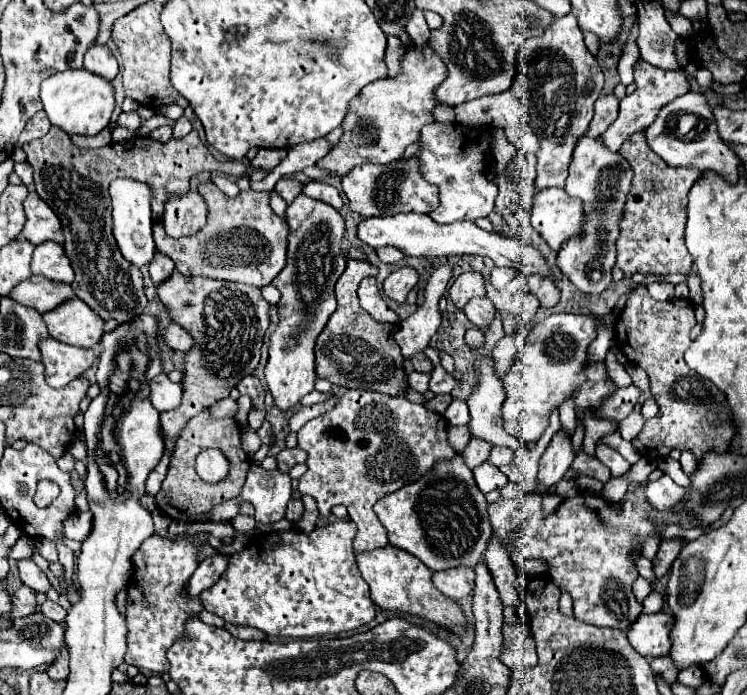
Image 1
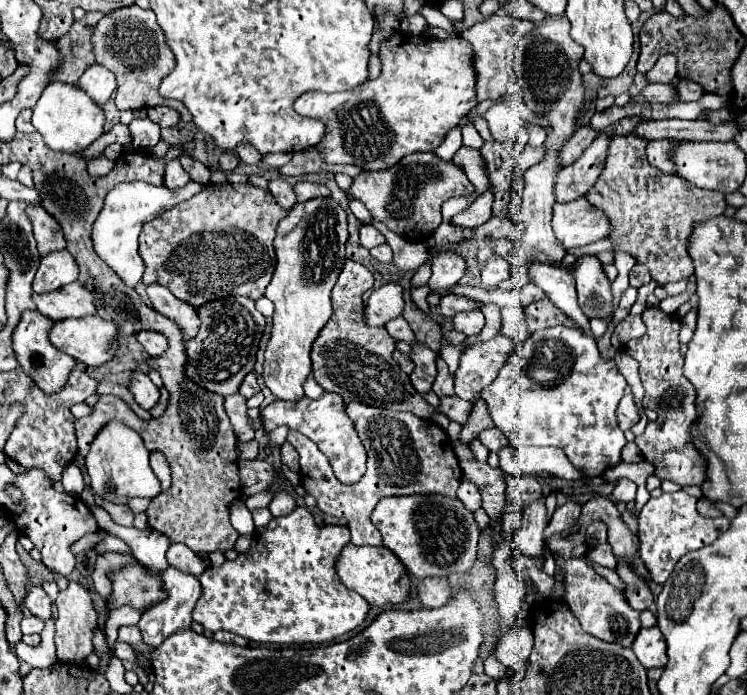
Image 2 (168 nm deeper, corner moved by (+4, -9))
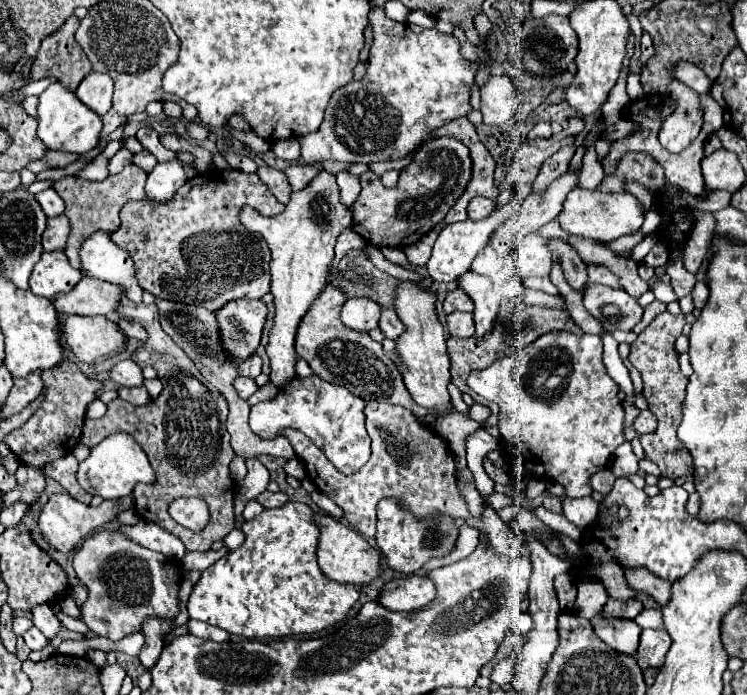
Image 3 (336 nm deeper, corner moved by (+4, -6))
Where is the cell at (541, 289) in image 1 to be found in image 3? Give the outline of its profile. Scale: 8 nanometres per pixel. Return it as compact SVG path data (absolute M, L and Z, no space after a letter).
M506 298L502 300L500 304L500 312L496 316L496 322L494 322L494 328L482 336L482 338L464 338L464 340L448 340L448 354L450 354L450 360L452 360L452 382L458 386L460 392L470 394L474 401L484 401L482 404L490 408L490 418L482 424L482 428L488 428L488 426L496 426L498 424L498 406L496 404L490 404L488 400L485 400L481 396L478 396L475 392L472 392L470 388L466 388L466 376L472 372L472 370L478 370L478 368L484 368L484 366L490 366L492 362L508 356L508 354L514 354L514 352L520 352L522 348L526 348L528 344L532 344L536 338L540 338L542 334L546 332L552 332L552 330L566 330L566 332L574 332L574 334L582 334L582 328L570 318L570 314L566 310L558 310L558 308L542 308L542 306L528 306L524 304L522 300L516 300L516 298Z

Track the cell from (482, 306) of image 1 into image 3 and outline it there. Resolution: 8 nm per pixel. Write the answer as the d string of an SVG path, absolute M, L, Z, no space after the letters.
M452 312L446 316L448 334L454 338L470 338L474 334L474 320L468 312Z

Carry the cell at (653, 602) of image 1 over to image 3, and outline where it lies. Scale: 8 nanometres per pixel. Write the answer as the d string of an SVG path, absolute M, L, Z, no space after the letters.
M642 610L634 622L638 622L640 628L654 628L654 630L660 630L664 628L662 624L662 612L660 610Z

